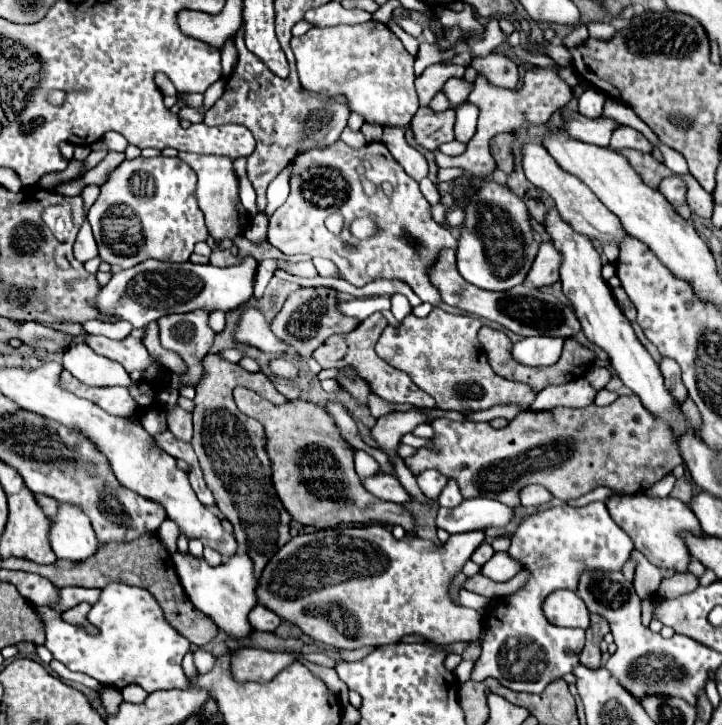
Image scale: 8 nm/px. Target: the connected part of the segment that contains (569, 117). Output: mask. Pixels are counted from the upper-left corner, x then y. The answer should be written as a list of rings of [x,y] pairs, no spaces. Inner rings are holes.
[[[563,110],[563,128],[573,134],[573,138],[579,138],[583,142],[591,142],[601,147],[609,146],[611,134],[621,124],[611,118],[583,118],[581,114],[575,114],[571,110]]]

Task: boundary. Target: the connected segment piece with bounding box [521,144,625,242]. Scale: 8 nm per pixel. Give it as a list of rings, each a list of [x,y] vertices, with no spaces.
[[[523,144],[521,158],[523,158],[521,164],[523,164],[523,172],[525,172],[527,180],[533,182],[537,188],[543,188],[555,200],[559,214],[563,214],[563,218],[567,218],[567,222],[571,222],[571,226],[575,226],[575,230],[579,230],[581,234],[587,234],[589,238],[595,238],[599,242],[605,242],[605,240],[619,242],[625,236],[621,222],[605,206],[601,206],[601,202],[591,194],[591,190],[587,190],[587,186],[579,178],[565,172],[555,162],[555,158],[551,158],[551,154],[545,150],[545,146]]]

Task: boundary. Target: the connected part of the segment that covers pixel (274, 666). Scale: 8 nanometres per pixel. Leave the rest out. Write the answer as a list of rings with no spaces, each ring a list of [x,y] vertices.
[[[241,648],[233,656],[231,670],[235,674],[235,680],[269,682],[277,672],[281,672],[287,664],[295,661],[295,654],[281,654],[259,648]]]

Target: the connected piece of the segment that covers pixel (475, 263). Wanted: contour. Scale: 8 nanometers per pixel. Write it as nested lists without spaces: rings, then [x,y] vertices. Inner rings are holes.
[[[485,180],[475,188],[463,206],[465,222],[457,236],[457,270],[459,274],[483,290],[511,290],[525,282],[525,276],[537,256],[539,242],[533,238],[531,216],[525,202],[507,186]]]

